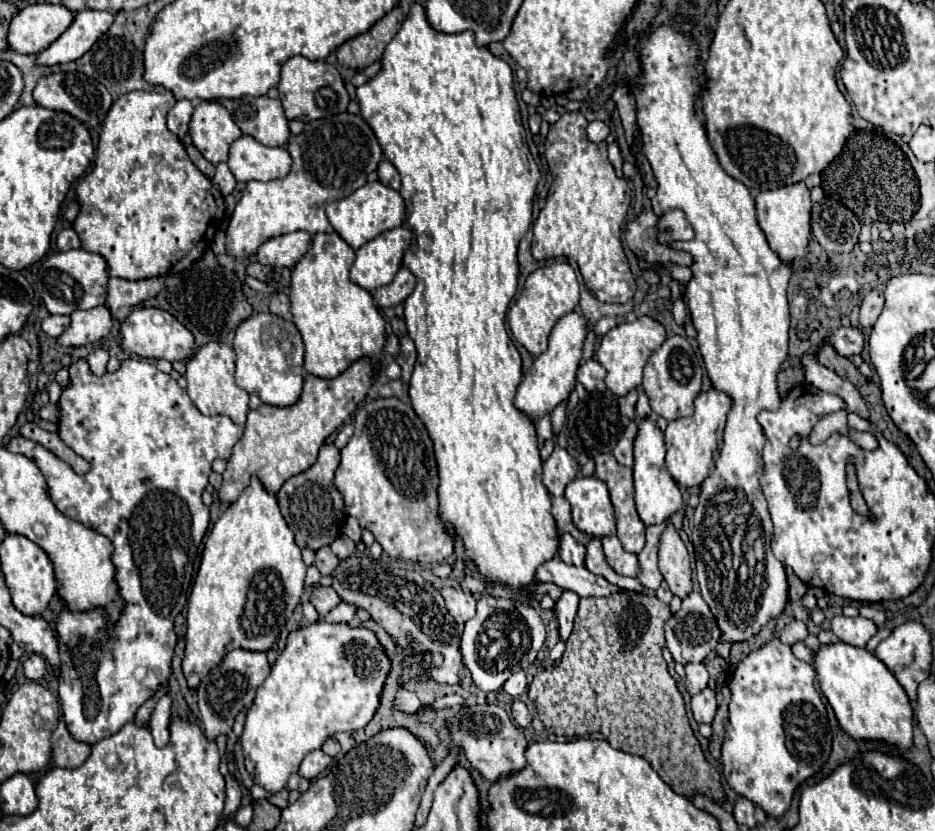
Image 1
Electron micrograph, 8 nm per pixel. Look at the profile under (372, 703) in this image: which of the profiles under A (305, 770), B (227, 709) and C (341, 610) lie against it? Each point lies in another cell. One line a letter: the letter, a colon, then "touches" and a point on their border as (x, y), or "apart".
A: touches (305, 756)
B: touches (258, 687)
C: touches (338, 622)

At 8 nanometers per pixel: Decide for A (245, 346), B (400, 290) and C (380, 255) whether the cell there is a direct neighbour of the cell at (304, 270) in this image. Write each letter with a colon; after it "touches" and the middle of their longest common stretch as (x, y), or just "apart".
A: touches (302, 344)
B: touches (374, 301)
C: touches (355, 282)

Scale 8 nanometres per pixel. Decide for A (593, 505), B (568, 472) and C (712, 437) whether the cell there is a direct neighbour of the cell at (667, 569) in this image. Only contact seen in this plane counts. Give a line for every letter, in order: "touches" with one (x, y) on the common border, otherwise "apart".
A: apart
B: apart
C: apart

